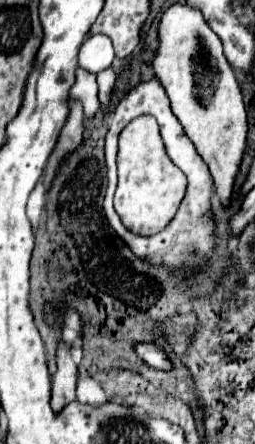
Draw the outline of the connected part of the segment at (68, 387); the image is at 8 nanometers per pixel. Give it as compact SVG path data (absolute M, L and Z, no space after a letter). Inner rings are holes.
M68 343L58 345L56 365L58 365L58 373L54 375L50 405L52 405L54 413L60 413L68 403L72 403L76 399L76 373L78 373L78 369L72 363Z

